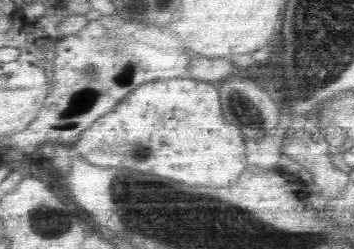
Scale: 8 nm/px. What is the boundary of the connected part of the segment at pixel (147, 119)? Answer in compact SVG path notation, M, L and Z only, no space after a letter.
M165 79L137 87L66 150L74 151L91 165L129 167L205 187L223 187L245 169L241 131L223 117L217 89L199 79Z

